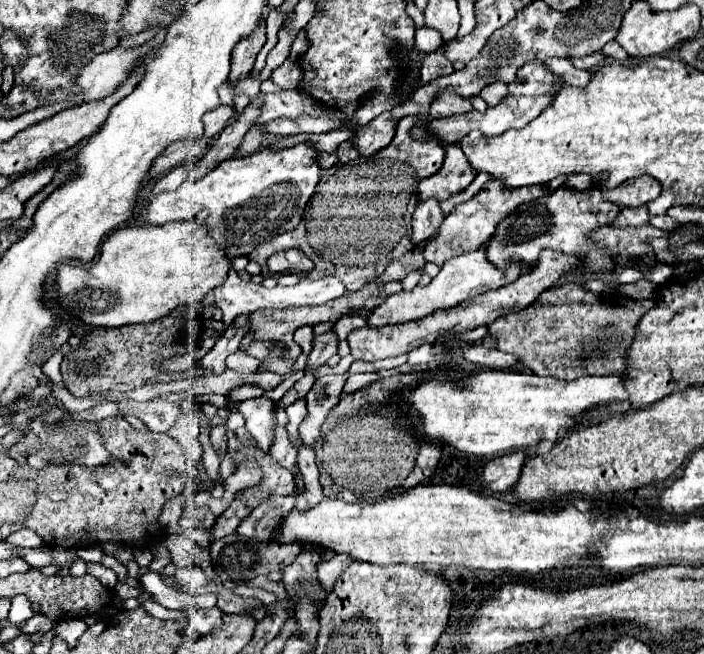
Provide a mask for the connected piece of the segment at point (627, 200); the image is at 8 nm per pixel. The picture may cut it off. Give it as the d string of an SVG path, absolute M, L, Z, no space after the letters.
M642 175L636 181L628 181L622 183L616 189L608 191L608 201L620 205L620 207L640 207L652 199L656 199L660 195L660 183L650 177L650 175Z

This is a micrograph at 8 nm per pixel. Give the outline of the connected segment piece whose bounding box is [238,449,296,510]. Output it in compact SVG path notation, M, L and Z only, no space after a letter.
M250 449L254 461L258 463L262 471L262 479L254 487L246 487L238 492L245 506L255 509L263 499L272 495L294 495L296 485L292 481L292 475L288 469L280 467L270 453L262 453L262 449Z

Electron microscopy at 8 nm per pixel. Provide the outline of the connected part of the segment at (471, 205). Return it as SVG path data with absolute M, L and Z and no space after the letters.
M490 179L488 183L484 183L482 191L480 191L476 197L472 197L472 199L466 201L466 203L456 205L454 211L452 211L450 215L446 215L446 219L444 219L444 223L440 225L438 233L434 235L434 239L426 245L426 249L424 249L424 259L430 261L430 263L436 263L436 265L442 265L446 259L450 259L450 257L454 257L454 255L470 253L470 251L480 249L480 245L484 245L484 243L492 237L492 233L496 231L498 221L502 221L502 219L504 219L512 209L516 209L518 205L528 203L528 201L532 201L532 199L538 199L538 197L542 197L542 195L546 195L544 189L542 189L540 195L536 195L536 191L532 193L532 189L526 189L526 187L520 187L520 189L516 187L516 189L512 189L512 187L504 185L500 179Z

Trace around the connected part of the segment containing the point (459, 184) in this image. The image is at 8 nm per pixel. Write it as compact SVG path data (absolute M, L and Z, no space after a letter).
M446 145L446 159L442 169L420 181L420 201L428 197L436 197L438 201L448 199L450 195L460 193L466 189L476 177L476 171L468 165L468 159L464 157L462 149L458 145Z

